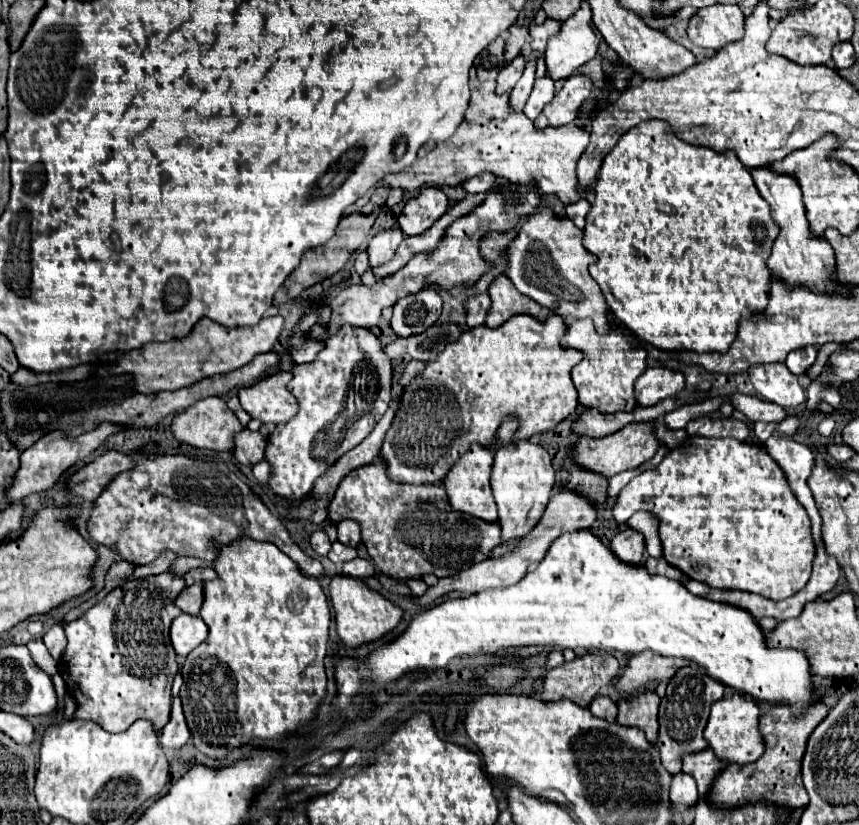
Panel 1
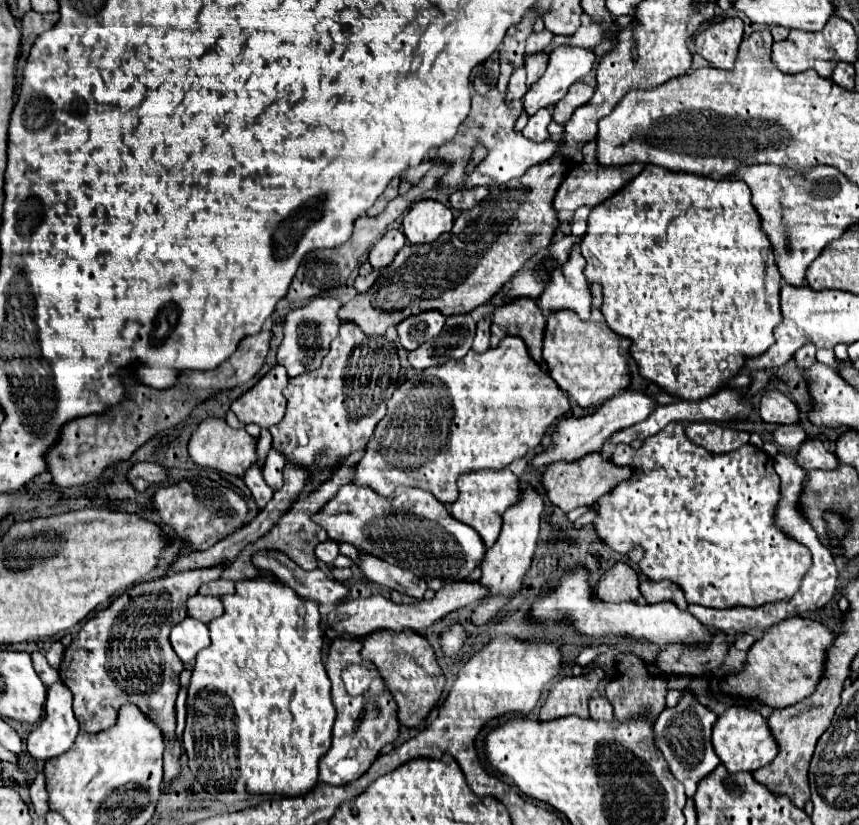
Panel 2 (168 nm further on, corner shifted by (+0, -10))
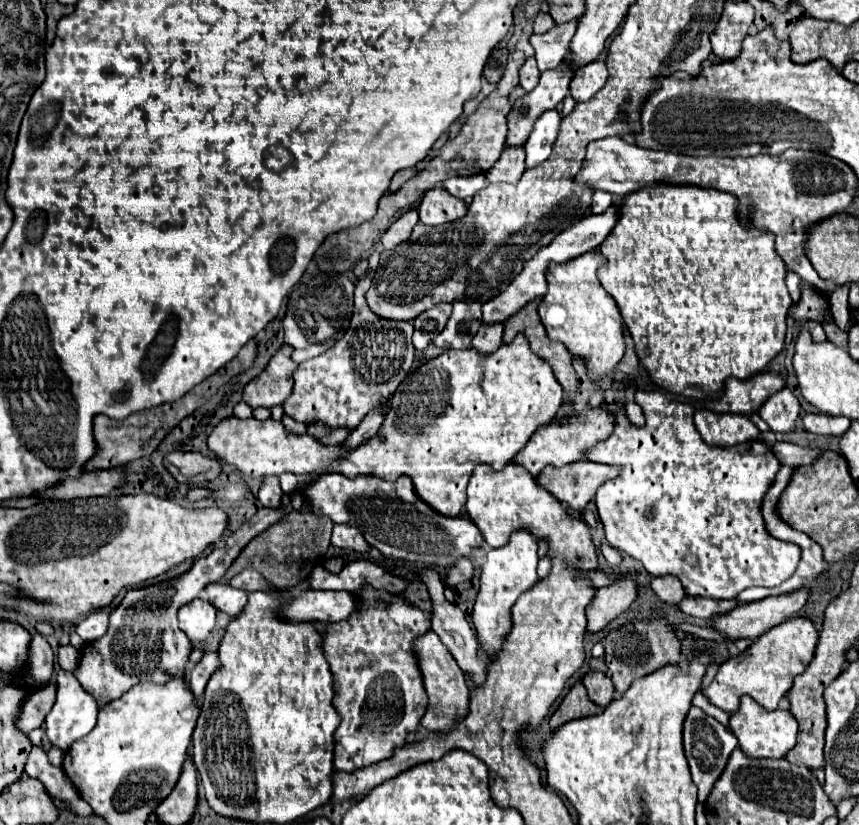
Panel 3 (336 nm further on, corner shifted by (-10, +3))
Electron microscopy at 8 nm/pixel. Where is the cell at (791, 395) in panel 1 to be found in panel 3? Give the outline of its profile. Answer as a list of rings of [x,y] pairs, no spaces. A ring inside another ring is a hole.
[[[782,389],[774,393],[758,411],[758,415],[768,423],[774,433],[792,433],[796,429],[796,421],[800,417],[800,403],[790,389]]]

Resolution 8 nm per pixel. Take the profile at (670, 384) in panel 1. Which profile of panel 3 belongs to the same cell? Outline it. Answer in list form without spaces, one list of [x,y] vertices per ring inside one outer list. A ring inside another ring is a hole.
[[[604,407],[586,409],[580,415],[574,413],[568,421],[556,421],[556,423],[540,427],[532,435],[532,439],[528,441],[528,445],[514,457],[514,463],[522,465],[530,475],[536,477],[548,465],[562,467],[562,465],[586,459],[584,457],[584,449],[588,449],[588,447],[596,445],[596,441],[602,441],[604,437],[608,437],[608,433],[612,433],[612,429],[614,429],[612,415]]]

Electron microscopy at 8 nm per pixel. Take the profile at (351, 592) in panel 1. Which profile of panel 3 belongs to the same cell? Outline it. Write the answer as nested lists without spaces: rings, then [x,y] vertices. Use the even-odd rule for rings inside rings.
[[[432,631],[414,641],[414,651],[424,677],[424,687],[428,691],[428,711],[422,717],[422,725],[432,733],[448,733],[468,713],[470,689],[466,685],[464,671],[456,665],[454,657],[448,653],[448,649],[444,649],[444,643]]]

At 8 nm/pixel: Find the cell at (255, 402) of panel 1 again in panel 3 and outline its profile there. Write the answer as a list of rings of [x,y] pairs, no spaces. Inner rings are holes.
[[[282,345],[268,361],[266,369],[252,379],[244,387],[244,401],[256,409],[256,407],[276,407],[282,405],[290,393],[292,393],[292,373],[296,369],[296,363],[290,359],[292,347]]]

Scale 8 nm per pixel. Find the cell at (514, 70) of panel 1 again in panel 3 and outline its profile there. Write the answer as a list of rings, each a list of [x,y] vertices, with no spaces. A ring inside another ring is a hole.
[[[528,57],[526,63],[520,67],[520,85],[524,87],[524,91],[532,91],[538,79],[540,79],[540,71],[536,67],[536,59]]]

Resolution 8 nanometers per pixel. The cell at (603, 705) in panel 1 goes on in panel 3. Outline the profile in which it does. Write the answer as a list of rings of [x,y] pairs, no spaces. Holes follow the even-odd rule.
[[[588,671],[582,677],[582,683],[584,683],[586,691],[588,691],[588,697],[596,705],[606,707],[614,699],[614,685],[602,671]]]

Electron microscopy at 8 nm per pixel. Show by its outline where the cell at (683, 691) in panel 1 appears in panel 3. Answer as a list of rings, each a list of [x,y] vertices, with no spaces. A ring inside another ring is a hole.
[[[698,707],[690,709],[684,721],[684,751],[686,751],[690,771],[692,771],[692,781],[698,787],[698,803],[704,803],[708,799],[714,783],[722,775],[726,761],[736,745],[738,745],[738,739],[726,727],[722,727],[714,717],[706,715]]]

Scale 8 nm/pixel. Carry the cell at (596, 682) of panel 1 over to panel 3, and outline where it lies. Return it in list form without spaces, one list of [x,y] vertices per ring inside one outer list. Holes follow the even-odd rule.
[[[578,681],[568,695],[564,697],[564,701],[560,703],[560,707],[554,711],[554,715],[550,715],[550,727],[556,731],[558,727],[562,727],[568,721],[580,719],[580,717],[590,717],[590,715],[598,715],[602,711],[602,707],[596,707],[588,695],[584,685]]]

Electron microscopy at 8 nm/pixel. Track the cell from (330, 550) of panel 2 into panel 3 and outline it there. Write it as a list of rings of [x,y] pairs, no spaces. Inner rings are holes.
[[[334,525],[332,545],[340,547],[340,549],[350,549],[358,555],[366,555],[370,551],[370,545],[366,543],[364,535],[350,525]]]

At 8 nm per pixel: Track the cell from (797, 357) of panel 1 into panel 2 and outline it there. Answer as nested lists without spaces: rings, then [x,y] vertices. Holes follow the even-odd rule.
[[[804,346],[794,354],[794,362],[800,372],[806,372],[814,362],[816,362],[816,348],[814,346]]]

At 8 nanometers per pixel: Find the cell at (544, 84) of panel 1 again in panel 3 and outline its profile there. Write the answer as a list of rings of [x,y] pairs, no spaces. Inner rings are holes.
[[[548,111],[540,115],[540,121],[536,121],[534,131],[530,139],[524,145],[526,151],[526,169],[538,167],[542,161],[546,161],[552,153],[552,143],[560,129],[560,115],[558,111]]]

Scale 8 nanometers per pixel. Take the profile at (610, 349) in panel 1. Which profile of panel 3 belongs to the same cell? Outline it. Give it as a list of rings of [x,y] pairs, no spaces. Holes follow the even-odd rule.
[[[588,251],[566,263],[550,263],[546,269],[548,291],[538,303],[538,313],[548,337],[562,341],[572,355],[584,357],[592,379],[608,375],[624,355],[620,311],[596,277],[596,269],[602,263],[604,255],[598,251]]]

